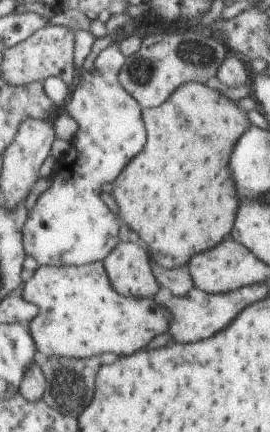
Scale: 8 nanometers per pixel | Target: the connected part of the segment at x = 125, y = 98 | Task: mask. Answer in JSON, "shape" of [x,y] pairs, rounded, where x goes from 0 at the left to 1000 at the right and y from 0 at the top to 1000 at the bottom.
{"shape":[[[448,93],[426,104],[381,116],[352,141],[352,160],[311,164],[300,192],[270,211],[252,236],[252,259],[285,275],[300,299],[259,361],[215,373],[200,394],[193,431],[163,442],[137,463],[115,491],[104,519],[93,523],[93,572],[148,616],[311,616],[385,606],[448,567],[448,537],[459,525],[444,498],[404,484],[381,465],[381,428],[422,426],[433,410],[456,405],[463,389],[515,359],[544,336],[552,303],[530,255],[500,225],[448,192],[448,169],[463,160],[470,130],[452,120]]]}

